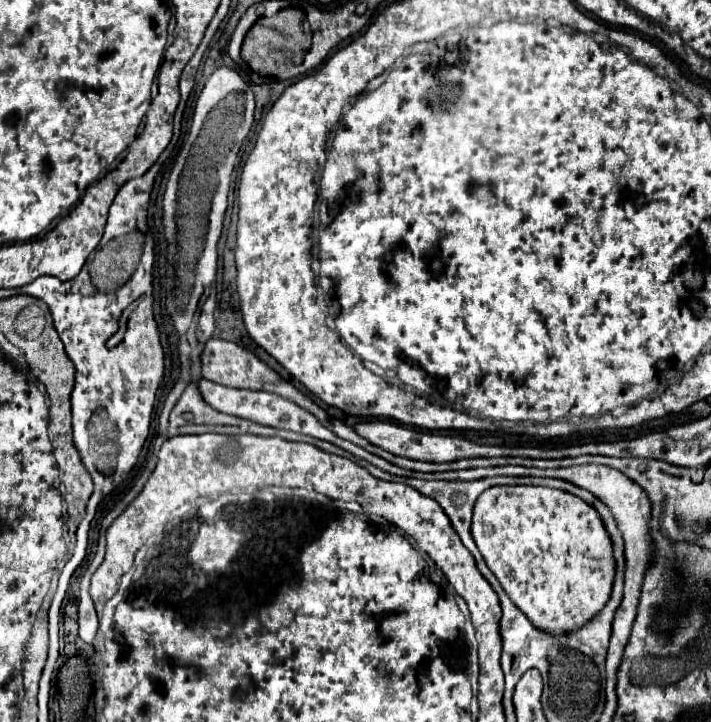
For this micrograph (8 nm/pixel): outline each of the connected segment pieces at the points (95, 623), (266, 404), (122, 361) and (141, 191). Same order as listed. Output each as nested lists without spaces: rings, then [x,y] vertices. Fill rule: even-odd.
[[[95,554],[95,558],[91,560],[89,568],[85,570],[83,574],[83,580],[81,580],[81,596],[79,596],[79,636],[83,642],[91,644],[95,634],[97,634],[97,628],[99,628],[99,620],[97,620],[97,612],[95,612],[95,606],[93,606],[93,600],[89,596],[89,580],[93,576],[93,572],[99,568],[99,564],[103,562],[103,556],[105,554]]]
[[[201,380],[199,384],[199,390],[205,398],[205,402],[209,402],[215,410],[219,412],[225,412],[225,414],[233,414],[233,416],[241,416],[245,420],[253,420],[253,422],[259,422],[259,424],[267,424],[267,426],[273,426],[273,428],[287,428],[287,430],[293,430],[293,432],[301,432],[301,434],[307,434],[307,436],[315,436],[319,440],[327,440],[327,442],[333,442],[337,444],[339,448],[371,462],[373,466],[389,472],[389,474],[397,474],[397,476],[409,476],[409,478],[423,478],[423,480],[429,480],[429,474],[423,474],[423,472],[411,472],[411,470],[405,470],[405,468],[399,468],[375,454],[369,454],[367,450],[359,448],[359,446],[353,446],[351,442],[345,442],[341,438],[337,438],[331,430],[327,430],[311,412],[303,410],[301,406],[297,406],[295,402],[287,400],[287,398],[281,398],[279,394],[273,394],[273,392],[261,392],[261,390],[237,390],[237,388],[227,388],[227,386],[221,386],[221,384],[213,384],[209,380]]]
[[[146,235],[139,270],[135,270],[135,274],[111,294],[99,292],[93,286],[89,270],[83,270],[79,276],[67,282],[61,282],[55,276],[39,276],[35,282],[21,286],[25,294],[43,300],[49,306],[53,322],[55,322],[55,330],[59,332],[59,338],[65,344],[67,356],[75,364],[75,370],[77,370],[75,388],[71,394],[73,442],[75,442],[75,448],[79,450],[83,466],[87,468],[95,484],[93,496],[87,506],[87,516],[77,528],[75,554],[65,564],[59,576],[59,586],[49,608],[49,626],[59,626],[59,608],[65,598],[69,578],[73,576],[75,568],[83,562],[87,554],[89,526],[97,514],[101,500],[107,494],[111,494],[129,476],[149,436],[155,394],[159,390],[159,382],[163,380],[163,372],[165,372],[165,354],[161,346],[161,334],[153,318],[153,262],[155,262],[153,246],[155,244],[153,244],[152,236]],[[97,410],[105,410],[105,414],[101,414],[93,422],[93,416]]]
[[[155,162],[147,174],[141,178],[133,178],[121,186],[117,192],[111,208],[109,208],[109,220],[105,226],[103,238],[115,238],[123,236],[131,230],[139,230],[147,234],[147,215],[149,200],[151,200],[151,190],[157,172],[161,170],[163,164]]]

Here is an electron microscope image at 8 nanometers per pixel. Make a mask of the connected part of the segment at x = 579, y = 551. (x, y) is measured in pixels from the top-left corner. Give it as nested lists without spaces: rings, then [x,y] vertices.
[[[493,486],[475,504],[471,534],[507,596],[545,634],[565,636],[583,628],[599,616],[611,598],[615,580],[613,542],[597,510],[583,498],[541,486]]]

